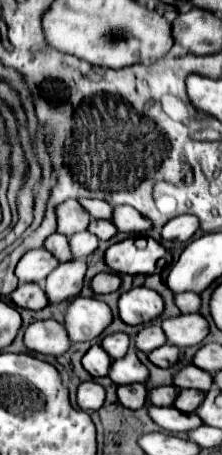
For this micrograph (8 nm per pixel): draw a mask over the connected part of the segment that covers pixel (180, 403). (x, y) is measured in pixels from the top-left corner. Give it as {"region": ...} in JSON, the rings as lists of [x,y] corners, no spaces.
{"region":[[[181,389],[173,401],[173,407],[183,411],[183,413],[193,413],[197,403],[201,403],[201,397],[205,393],[203,391],[193,391],[193,389]]]}

